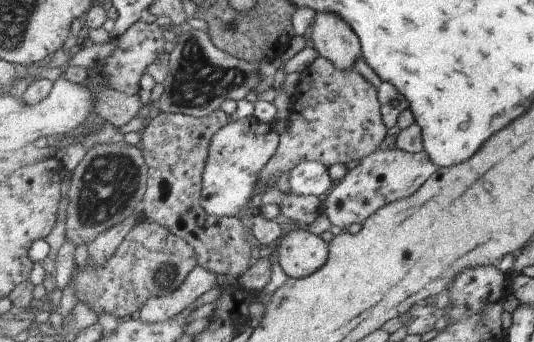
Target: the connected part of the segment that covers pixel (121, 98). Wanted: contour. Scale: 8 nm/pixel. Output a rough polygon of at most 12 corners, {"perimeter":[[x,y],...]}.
{"perimeter":[[100,91],[95,113],[115,127],[143,111],[139,96]]}

